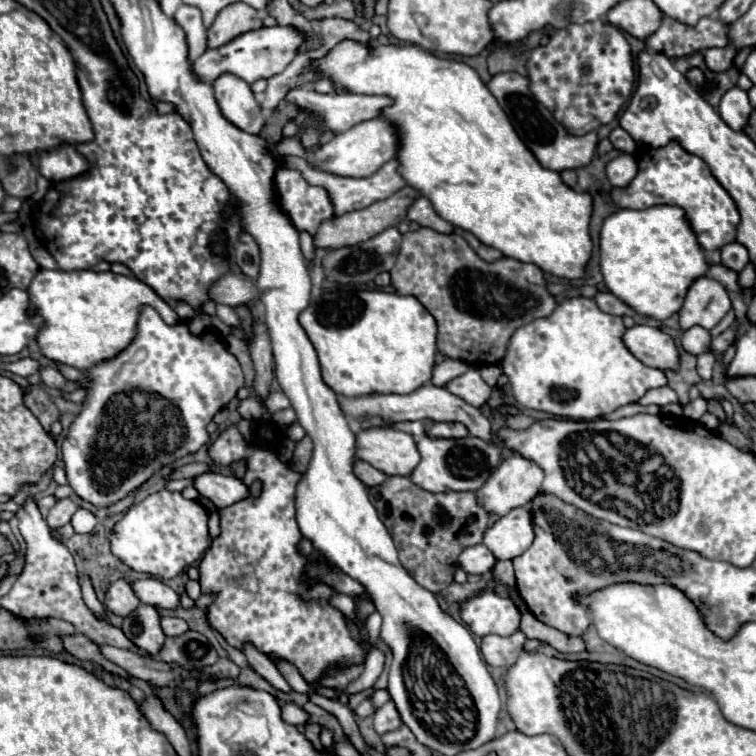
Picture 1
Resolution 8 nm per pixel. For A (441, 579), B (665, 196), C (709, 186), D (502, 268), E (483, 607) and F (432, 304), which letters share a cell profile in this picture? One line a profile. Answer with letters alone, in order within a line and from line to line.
A
B C
D F
E

